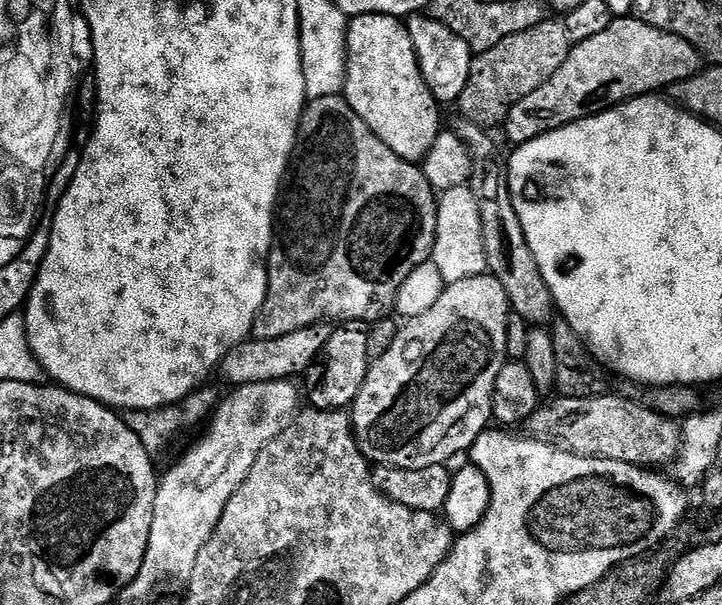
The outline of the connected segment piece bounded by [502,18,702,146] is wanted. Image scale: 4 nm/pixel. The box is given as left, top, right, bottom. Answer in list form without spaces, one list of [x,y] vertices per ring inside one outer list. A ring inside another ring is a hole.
[[[616,18],[606,30],[595,34],[592,38],[577,43],[572,51],[568,53],[566,62],[534,94],[526,94],[518,106],[510,110],[508,119],[502,125],[502,131],[508,135],[512,146],[519,146],[526,142],[534,142],[539,136],[550,134],[559,128],[565,128],[568,124],[577,124],[588,116],[597,116],[606,110],[616,108],[628,100],[637,100],[639,96],[659,93],[659,88],[671,89],[673,84],[680,84],[691,76],[697,76],[702,71],[702,57],[686,38],[678,38],[666,30],[658,30],[646,22],[635,18]]]

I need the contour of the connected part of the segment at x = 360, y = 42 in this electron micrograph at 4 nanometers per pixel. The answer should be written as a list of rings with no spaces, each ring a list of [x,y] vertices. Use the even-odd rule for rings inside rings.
[[[386,14],[351,17],[348,66],[342,95],[354,114],[358,114],[358,118],[362,118],[362,122],[366,122],[366,126],[370,126],[394,154],[404,160],[423,161],[440,137],[442,108],[422,78],[414,42],[408,37],[407,23]],[[359,64],[360,68],[356,68]]]

